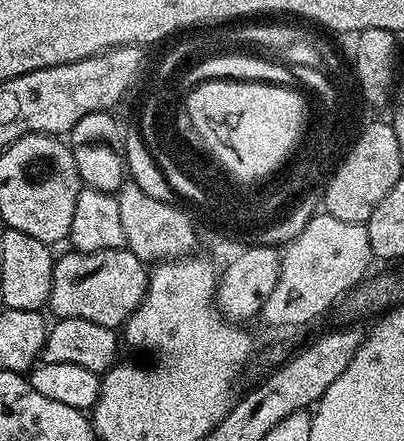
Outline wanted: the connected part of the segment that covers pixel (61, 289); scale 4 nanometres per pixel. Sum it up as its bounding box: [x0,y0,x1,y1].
[49,246,147,328]

